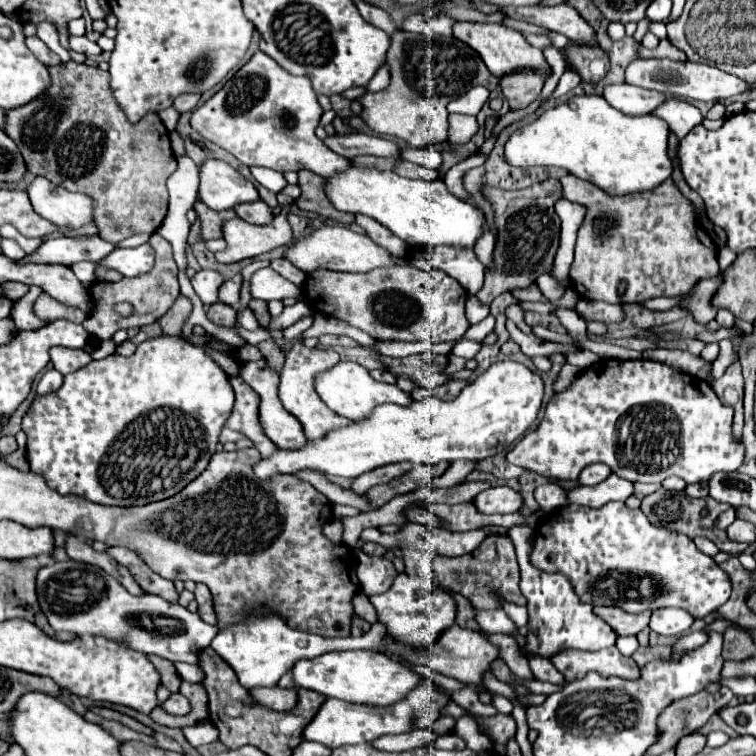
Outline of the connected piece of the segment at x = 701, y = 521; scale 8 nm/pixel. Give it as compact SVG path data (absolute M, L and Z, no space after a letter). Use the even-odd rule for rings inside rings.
M658 489L642 501L642 513L648 517L652 525L684 533L692 539L700 537L700 529L704 527L714 529L714 521L718 513L722 513L724 509L728 509L728 505L718 503L712 497L692 499L682 491L668 489ZM704 507L710 509L706 519L700 515Z

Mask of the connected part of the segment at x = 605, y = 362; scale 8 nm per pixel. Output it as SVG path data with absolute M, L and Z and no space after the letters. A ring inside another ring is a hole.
M602 359L598 363L594 363L592 367L580 371L580 375L572 381L570 387L566 387L564 391L560 393L554 393L554 397L546 403L546 411L544 411L544 417L538 425L538 429L530 431L528 435L524 435L522 441L516 443L516 447L512 451L508 451L508 461L518 465L518 467L524 467L532 473L538 473L546 479L560 479L560 481L576 481L580 471L586 467L586 465L592 465L592 463L606 463L612 473L616 473L618 477L622 479L628 479L628 481L642 481L642 483L660 483L664 481L666 477L670 475L678 475L682 477L686 483L704 483L708 481L714 473L732 473L736 471L742 463L744 463L744 445L742 441L736 441L734 435L732 435L732 409L726 407L718 395L714 393L712 385L708 381L702 381L694 375L680 375L676 373L672 367L664 365L664 363L658 363L658 361L648 361L648 359L638 359L638 361L622 361L622 359Z

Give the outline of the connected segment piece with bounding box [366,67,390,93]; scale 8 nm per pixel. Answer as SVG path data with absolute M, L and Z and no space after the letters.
M380 67L380 71L370 79L370 83L366 85L366 91L374 93L374 91L382 91L390 81L390 75L388 75L388 69L386 67Z

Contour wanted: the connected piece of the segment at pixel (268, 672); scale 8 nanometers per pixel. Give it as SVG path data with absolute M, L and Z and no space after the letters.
M248 615L246 621L240 621L238 625L228 625L226 629L220 629L218 635L214 637L212 641L212 649L236 671L238 675L238 681L240 685L244 685L246 689L252 689L252 687L272 687L278 683L278 679L292 669L292 665L298 661L298 659L314 659L322 653L328 653L328 651L344 651L344 649L368 649L368 651L378 651L378 653L384 653L388 655L390 659L393 659L424 678L431 679L434 683L440 687L446 688L447 691L456 691L456 689L462 689L464 683L444 676L431 670L424 665L411 665L403 660L400 656L394 654L394 651L390 651L386 645L384 645L384 635L386 635L386 629L384 625L376 623L372 625L372 629L362 635L362 637L346 637L346 639L324 639L324 637L316 637L312 633L306 633L306 631L296 631L296 629L290 629L282 617L276 615L266 615L266 617L258 617L258 615Z

